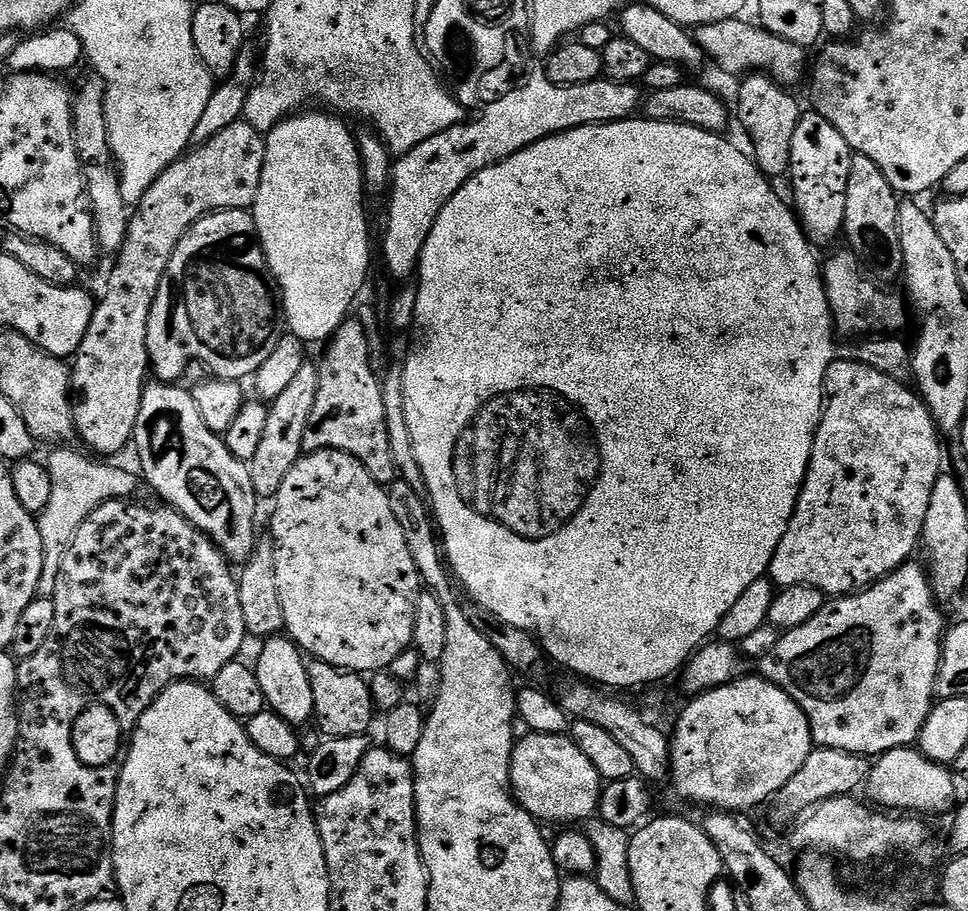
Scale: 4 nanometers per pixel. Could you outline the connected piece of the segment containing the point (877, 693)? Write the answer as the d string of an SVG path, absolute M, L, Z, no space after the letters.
M916 562L903 564L898 570L894 570L889 576L883 576L878 583L863 588L861 592L854 592L851 596L838 596L829 599L822 606L822 610L818 610L818 614L814 614L814 618L810 618L810 622L806 622L806 626L798 626L794 630L783 633L778 646L774 646L774 650L769 656L758 661L759 675L763 676L765 680L774 682L774 686L786 690L786 694L790 694L790 698L794 702L798 702L798 706L804 711L810 722L812 742L817 748L842 750L859 756L879 758L895 748L915 745L920 739L920 731L926 718L932 712L936 696L936 679L940 669L940 655L944 649L946 631L944 616L940 613L939 607L941 608L941 605L932 593L932 582L928 579L927 571L921 565L919 568Z

